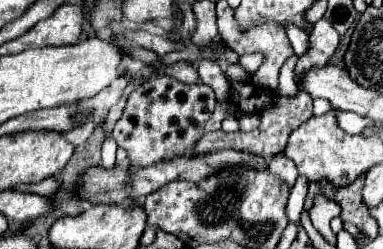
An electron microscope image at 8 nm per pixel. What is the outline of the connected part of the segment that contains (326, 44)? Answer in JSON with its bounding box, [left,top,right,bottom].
[294,18,340,77]

